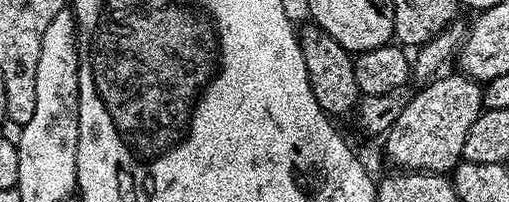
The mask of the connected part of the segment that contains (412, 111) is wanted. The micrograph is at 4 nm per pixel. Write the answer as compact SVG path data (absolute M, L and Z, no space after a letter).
M462 73L454 74L432 78L426 85L420 86L423 88L415 96L412 94L408 98L405 109L401 109L401 117L397 117L397 121L388 129L385 136L387 159L391 163L396 163L396 168L404 172L450 173L463 159L465 136L473 126L473 121L477 121L477 117L484 110L483 89L469 76Z

